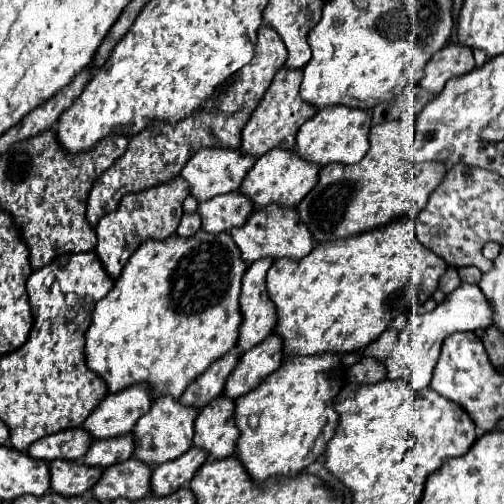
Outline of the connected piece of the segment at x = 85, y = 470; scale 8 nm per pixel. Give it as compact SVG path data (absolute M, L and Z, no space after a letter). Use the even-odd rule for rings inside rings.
M67 460L51 462L49 470L51 470L51 490L65 498L89 492L101 474L101 468L91 468L81 462L67 462Z

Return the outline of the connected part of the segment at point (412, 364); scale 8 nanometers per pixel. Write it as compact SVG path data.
M463 282L457 290L453 290L449 296L445 296L445 300L441 304L437 304L437 308L433 312L413 314L407 322L407 328L399 334L399 344L397 344L401 362L407 368L403 378L407 380L409 388L415 392L415 390L423 390L429 386L435 362L439 358L441 342L449 334L467 332L467 330L475 332L479 328L489 328L489 326L491 326L491 308L487 306L487 300L483 298L483 292L479 290L479 286L467 284L467 282Z

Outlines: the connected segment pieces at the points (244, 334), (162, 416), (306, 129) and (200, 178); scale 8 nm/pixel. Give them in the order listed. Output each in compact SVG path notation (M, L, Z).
M253 262L243 276L243 286L239 296L243 322L235 346L239 354L263 342L275 326L275 308L271 306L271 300L267 298L265 290L265 274L269 266L271 266L269 262Z
M159 398L159 402L153 402L151 410L143 418L139 418L139 422L133 428L135 438L133 458L137 458L147 466L157 466L185 454L191 448L195 416L197 416L197 410L187 410L185 406L179 404L179 400Z
M329 106L327 110L317 110L315 118L307 120L297 132L295 150L299 158L305 162L313 162L317 166L327 164L355 164L359 162L369 150L369 128L371 128L371 114L367 110L351 110L347 106Z
M199 150L199 154L195 154L181 170L181 178L189 184L191 196L197 202L205 202L223 192L225 194L237 192L247 172L253 168L253 164L255 164L255 158L243 156L239 150Z

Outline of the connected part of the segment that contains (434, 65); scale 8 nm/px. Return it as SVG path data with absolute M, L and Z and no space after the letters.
M449 44L437 54L433 54L433 58L427 62L425 76L421 78L419 86L429 94L437 96L445 88L447 80L469 74L473 68L475 68L473 50L467 50L467 46Z

